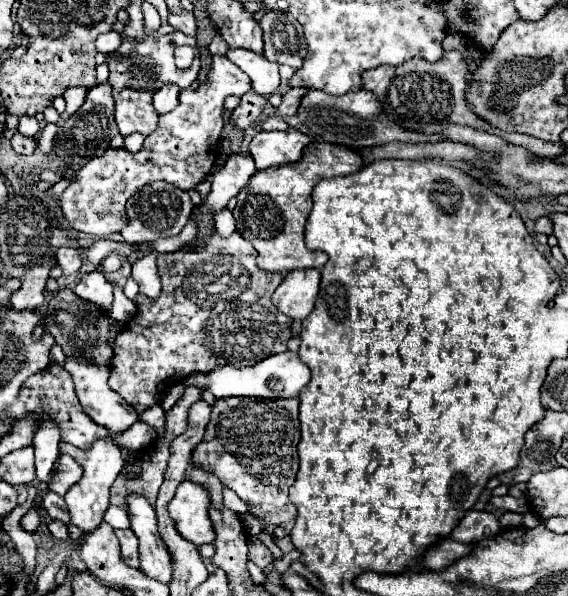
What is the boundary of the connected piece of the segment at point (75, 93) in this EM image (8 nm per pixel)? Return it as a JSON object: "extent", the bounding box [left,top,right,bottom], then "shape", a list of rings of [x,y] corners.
{"extent":[63,87,86,114],"shape":[[[72,87],[69,88],[63,95],[66,105],[68,105],[68,112],[71,111],[71,105],[72,105],[72,114],[80,108],[80,106],[84,103],[84,100],[86,98],[86,88],[82,87]]]}

